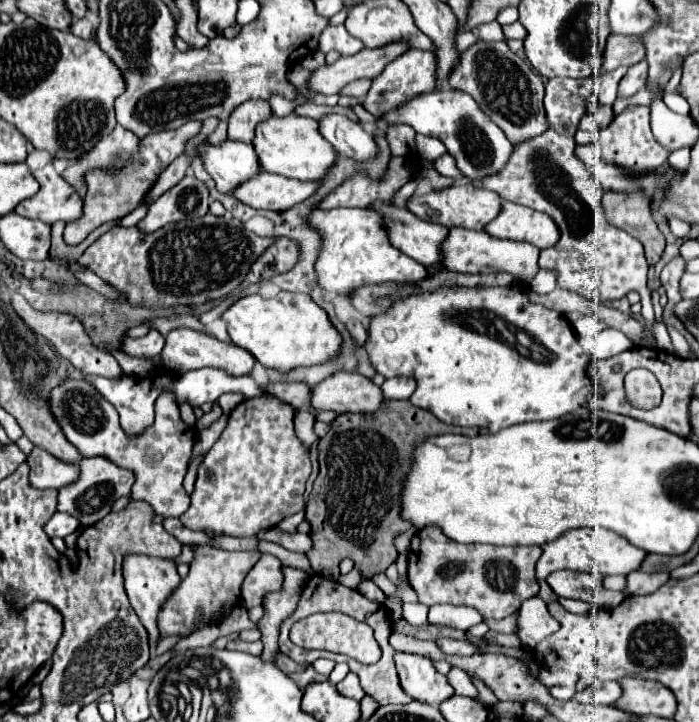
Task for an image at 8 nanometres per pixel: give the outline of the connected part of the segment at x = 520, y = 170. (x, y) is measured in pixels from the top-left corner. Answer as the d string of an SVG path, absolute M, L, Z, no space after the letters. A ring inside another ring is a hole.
M594 77L550 79L544 97L548 131L516 145L508 165L500 173L470 183L498 193L504 201L542 211L556 221L560 229L558 245L542 249L538 265L542 269L558 271L558 287L574 291L586 299L594 299L594 303L602 303L606 299L622 299L628 291L638 291L641 297L641 315L646 321L644 333L650 345L654 345L650 327L655 323L655 314L651 292L646 287L648 263L644 259L642 243L628 235L624 229L606 221L602 209L602 189L596 189L582 163L558 163L560 157L568 157L576 147L574 133L578 129L580 117L586 113L586 99L596 91L594 83Z

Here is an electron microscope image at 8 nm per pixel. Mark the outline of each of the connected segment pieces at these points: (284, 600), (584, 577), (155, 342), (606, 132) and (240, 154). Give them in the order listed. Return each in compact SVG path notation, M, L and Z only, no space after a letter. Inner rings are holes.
M284 567L282 573L284 573L284 585L280 591L266 595L264 599L266 613L258 621L258 629L262 633L264 643L262 661L274 661L274 653L278 651L278 627L296 609L302 587L308 581L308 575L300 569Z
M556 571L546 581L558 597L580 599L590 603L592 607L606 607L606 609L618 607L620 601L624 599L624 593L604 589L602 579L604 577L594 577L578 571Z
M150 329L150 333L146 337L140 337L140 339L132 339L132 337L126 335L124 341L122 341L122 349L124 349L124 353L134 355L134 357L154 359L164 349L164 337L156 335L154 329Z
M626 107L618 117L614 117L614 121L606 129L600 131L600 145L604 161L610 161L612 165L626 169L632 177L642 177L642 173L654 171L668 159L666 149L654 139L650 131L648 107Z
M222 141L220 145L204 143L198 147L204 169L216 181L220 193L230 193L236 185L260 171L252 145L242 141Z

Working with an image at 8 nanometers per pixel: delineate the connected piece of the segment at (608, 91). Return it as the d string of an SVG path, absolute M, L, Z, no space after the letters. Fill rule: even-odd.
M618 67L616 71L610 71L610 73L602 73L600 75L600 87L598 87L598 93L594 93L590 97L592 105L596 107L602 107L602 105L612 105L614 99L616 99L616 91L618 91L618 81L624 77L628 69L626 67Z

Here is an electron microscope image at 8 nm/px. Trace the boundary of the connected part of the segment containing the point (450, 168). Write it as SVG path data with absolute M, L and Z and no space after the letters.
M448 153L442 155L433 163L441 175L450 177L454 180L458 179L458 181L464 181L464 175L458 171L454 158L451 155L448 155Z

